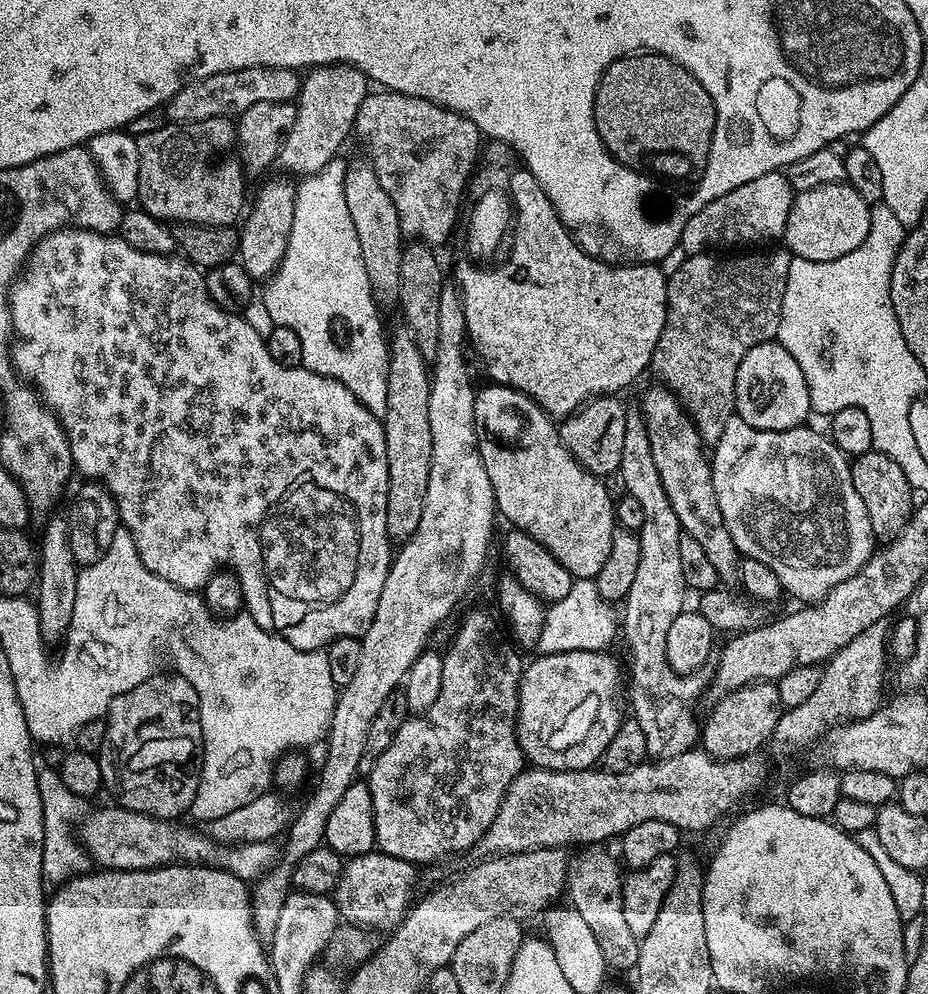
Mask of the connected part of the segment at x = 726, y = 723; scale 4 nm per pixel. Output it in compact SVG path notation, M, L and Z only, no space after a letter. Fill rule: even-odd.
M757 682L754 688L756 692L745 692L739 688L737 692L731 693L730 697L736 704L727 704L725 699L721 699L720 712L712 708L716 720L712 719L712 728L702 728L702 748L709 756L724 761L748 758L751 752L759 750L760 740L767 741L776 731L782 708L775 683ZM728 712L740 712L740 716L728 716Z

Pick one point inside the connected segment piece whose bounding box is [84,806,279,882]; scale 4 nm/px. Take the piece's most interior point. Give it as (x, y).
(121, 840)

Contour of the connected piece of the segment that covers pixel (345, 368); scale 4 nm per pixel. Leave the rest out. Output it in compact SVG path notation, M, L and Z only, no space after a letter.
M337 158L312 176L305 176L295 185L293 225L290 226L288 245L274 275L267 281L264 304L256 298L243 305L242 315L250 327L262 337L270 335L272 328L289 327L298 334L301 342L300 364L314 374L334 378L358 398L358 402L371 412L382 414L386 410L386 382L388 381L388 353L386 332L380 325L380 312L372 301L374 289L366 274L362 254L358 246L358 234L354 234L354 222L350 222L350 210L346 210L344 193L345 161Z

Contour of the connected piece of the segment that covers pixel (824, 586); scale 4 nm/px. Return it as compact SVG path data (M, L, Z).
M733 414L728 417L722 434L717 438L714 447L711 449L710 461L719 509L722 512L722 518L725 520L726 529L729 530L730 537L736 543L739 555L741 557L749 556L758 562L766 562L766 566L770 566L770 570L774 570L774 574L778 574L778 582L787 595L789 592L794 599L800 600L796 602L803 602L805 605L812 606L823 600L824 595L829 590L838 586L838 582L846 582L846 578L858 574L858 570L862 566L866 566L866 562L872 557L874 551L874 543L872 544L874 530L870 526L870 517L864 513L866 506L862 502L862 498L858 498L858 490L854 490L852 465L849 457L840 452L838 446L825 433L823 436L822 433L815 432L814 429L808 427L801 426L790 430L778 430L777 432L774 430L758 430L747 424L742 417Z

